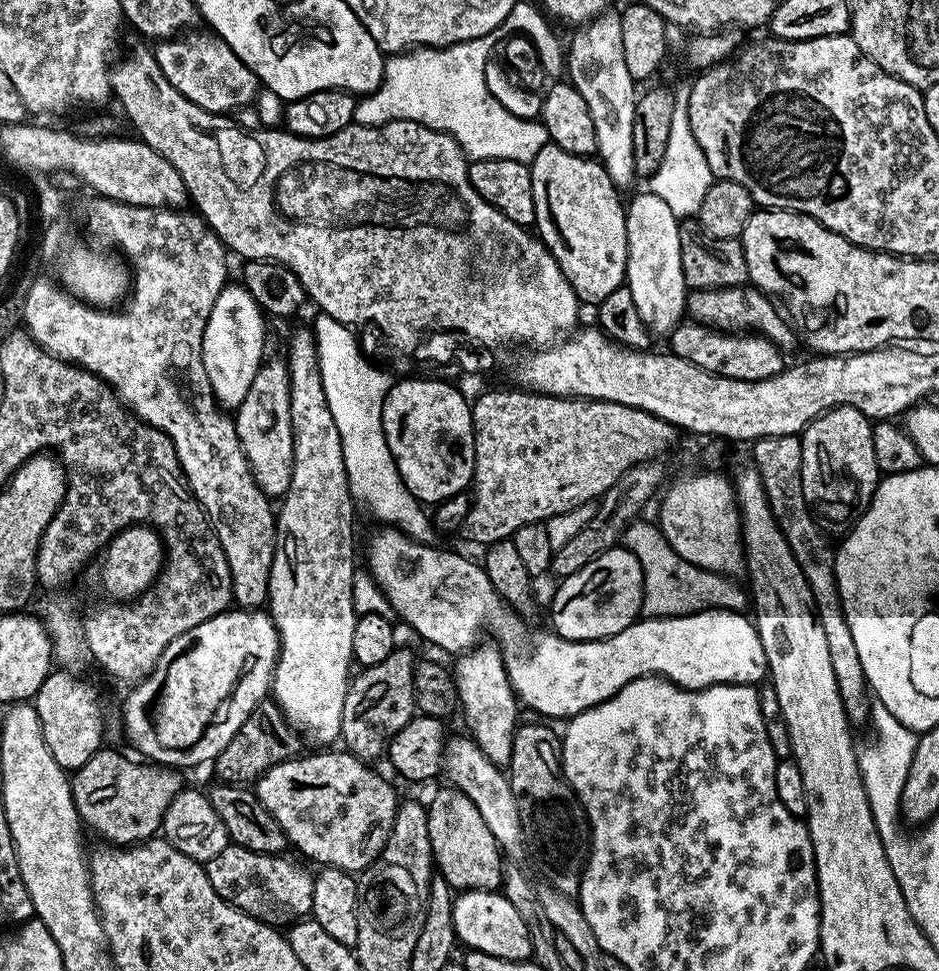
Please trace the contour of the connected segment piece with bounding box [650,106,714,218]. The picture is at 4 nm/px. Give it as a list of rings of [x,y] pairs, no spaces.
[[[678,106],[670,122],[670,142],[666,142],[666,158],[662,158],[662,166],[658,166],[656,173],[650,177],[650,190],[662,198],[677,217],[692,218],[699,213],[702,198],[706,198],[706,190],[710,190],[713,182],[714,177],[706,162],[706,154],[702,154],[702,146],[698,146],[690,130],[688,109]]]

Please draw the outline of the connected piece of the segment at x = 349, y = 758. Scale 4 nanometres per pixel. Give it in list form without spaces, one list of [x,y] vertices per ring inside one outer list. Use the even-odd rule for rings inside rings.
[[[316,750],[313,756],[301,755],[299,758],[290,760],[283,760],[280,764],[273,764],[272,767],[267,768],[264,773],[260,775],[259,780],[255,781],[254,791],[257,798],[260,800],[262,806],[266,808],[270,815],[273,816],[274,821],[278,822],[278,826],[285,832],[287,843],[292,848],[296,847],[298,851],[304,856],[309,856],[312,860],[317,860],[317,865],[327,866],[329,868],[341,868],[353,874],[359,874],[365,868],[369,868],[373,862],[378,858],[380,849],[386,846],[386,842],[390,838],[390,830],[396,821],[396,810],[398,807],[398,795],[392,789],[392,784],[388,780],[383,780],[378,773],[375,772],[375,767],[369,766],[365,761],[353,756],[347,750],[339,750],[340,752],[332,752],[336,750]],[[376,828],[376,845],[373,848],[364,848],[364,843],[368,840],[368,835]]]

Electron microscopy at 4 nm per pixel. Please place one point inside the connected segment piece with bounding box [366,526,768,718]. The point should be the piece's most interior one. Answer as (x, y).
(445, 598)

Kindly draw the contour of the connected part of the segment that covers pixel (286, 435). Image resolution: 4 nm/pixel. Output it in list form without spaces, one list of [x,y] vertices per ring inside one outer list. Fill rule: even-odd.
[[[283,359],[261,363],[258,374],[246,393],[246,398],[235,409],[236,436],[248,459],[248,468],[264,495],[283,497],[290,486],[290,474],[294,462],[294,440],[290,426],[290,378]]]

